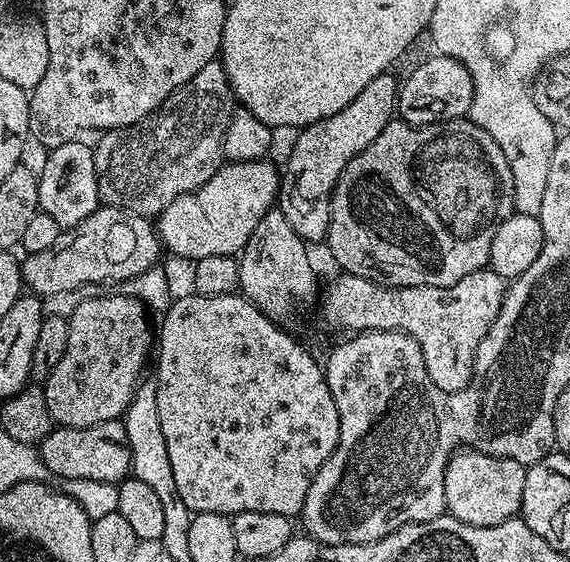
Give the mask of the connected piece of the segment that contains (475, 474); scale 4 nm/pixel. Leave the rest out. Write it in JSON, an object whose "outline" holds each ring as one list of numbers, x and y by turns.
{"outline":[[458,450,445,471,445,506,448,515,471,526,494,528,514,519,521,511,526,465,502,456]]}

